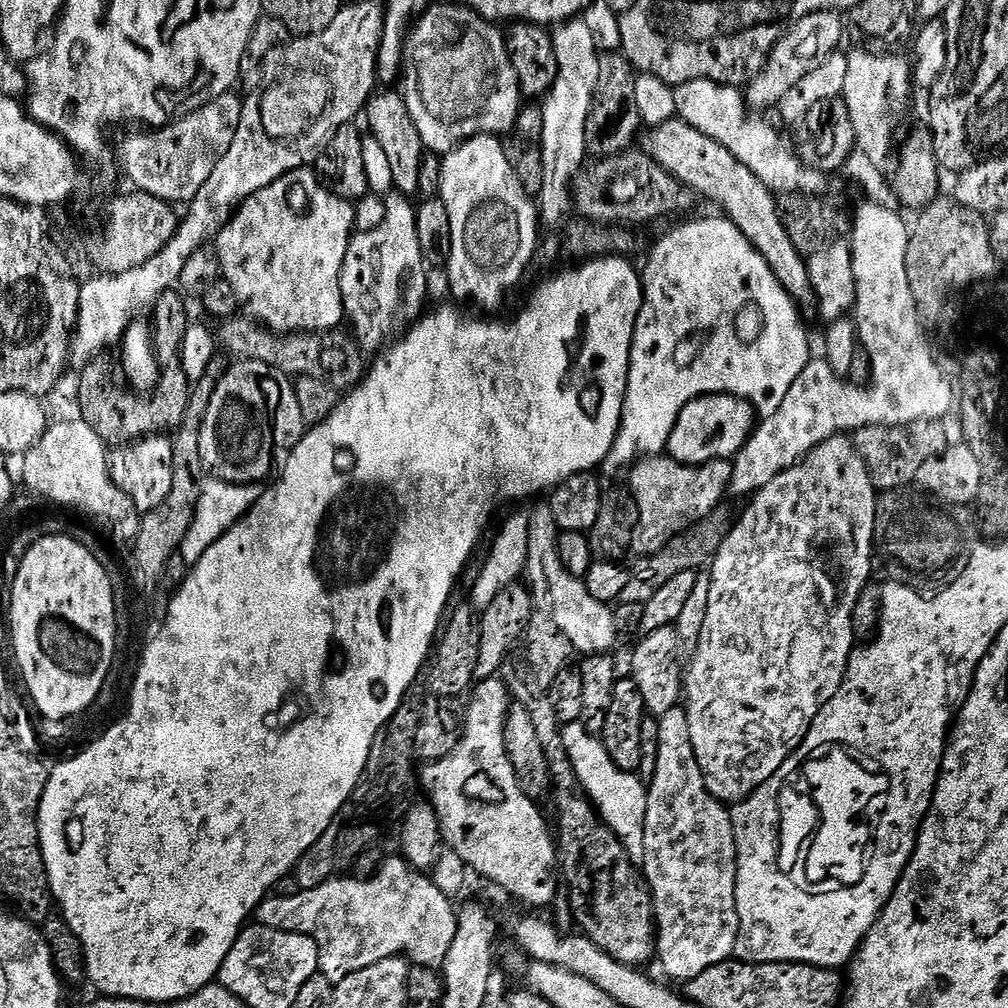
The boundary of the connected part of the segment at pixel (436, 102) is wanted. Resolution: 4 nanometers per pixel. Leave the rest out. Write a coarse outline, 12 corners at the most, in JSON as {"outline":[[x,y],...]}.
{"outline":[[434,2],[402,84],[427,151],[516,127],[503,31]]}

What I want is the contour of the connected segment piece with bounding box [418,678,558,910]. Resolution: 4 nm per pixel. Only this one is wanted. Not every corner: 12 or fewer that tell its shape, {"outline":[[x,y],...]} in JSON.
{"outline":[[499,678],[471,689],[458,757],[418,772],[443,843],[529,909],[558,844],[504,745]]}

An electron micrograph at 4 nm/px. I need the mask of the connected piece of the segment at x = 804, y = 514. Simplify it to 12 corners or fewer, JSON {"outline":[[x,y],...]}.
{"outline":[[847,435],[710,564],[682,707],[739,802],[838,694],[878,490]]}

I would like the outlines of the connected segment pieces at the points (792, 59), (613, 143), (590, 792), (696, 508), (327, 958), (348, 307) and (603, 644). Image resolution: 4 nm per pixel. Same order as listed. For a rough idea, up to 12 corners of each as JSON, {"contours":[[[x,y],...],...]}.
{"contours":[[[811,12],[747,85],[749,109],[775,109],[841,47],[837,13]],[[600,57],[586,153],[616,156],[642,131],[637,73]],[[563,725],[585,796],[633,858],[644,854],[648,790],[603,739]],[[667,454],[630,469],[632,552],[662,550],[721,507],[732,460]],[[403,858],[269,895],[333,985],[401,954],[439,969],[458,912]],[[398,191],[342,262],[344,315],[376,354],[425,315],[417,205]],[[549,503],[529,511],[533,607],[581,655],[611,653],[613,609],[559,557]]]}

